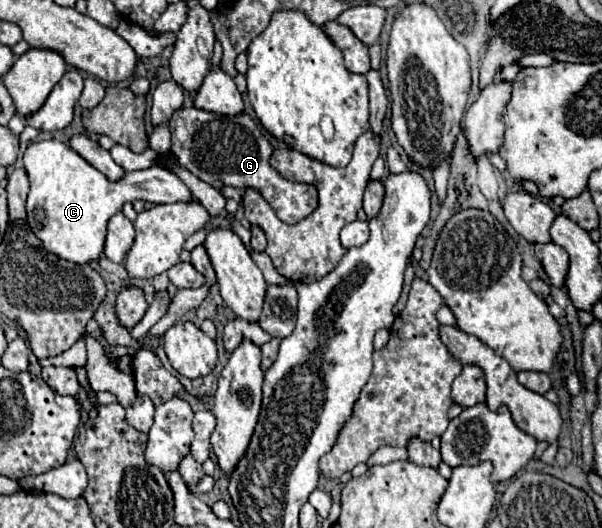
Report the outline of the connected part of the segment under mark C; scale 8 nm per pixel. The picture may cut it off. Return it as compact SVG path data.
M58 140L32 142L24 152L24 168L30 178L26 210L32 232L42 240L44 250L74 264L88 264L100 258L104 250L106 224L124 202L146 200L150 204L168 204L196 200L190 188L176 174L160 166L128 172L120 182L110 182L80 154Z

